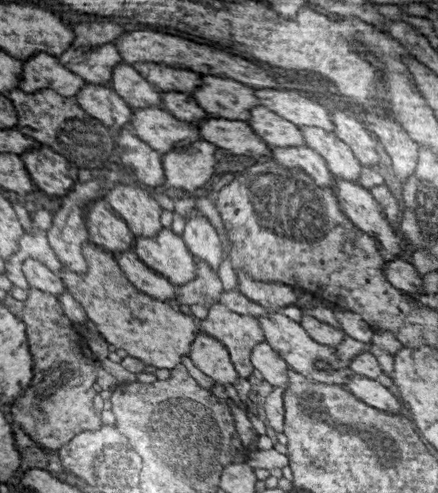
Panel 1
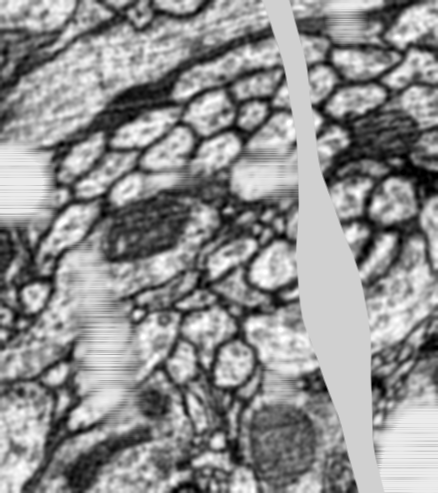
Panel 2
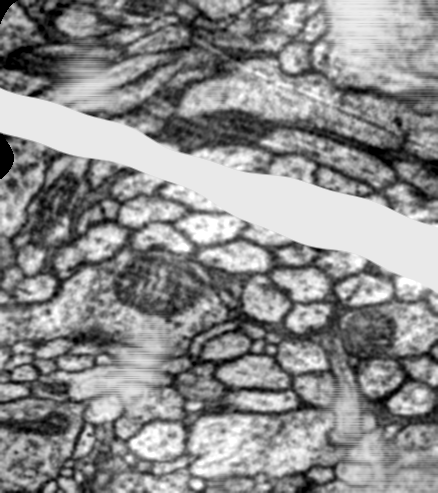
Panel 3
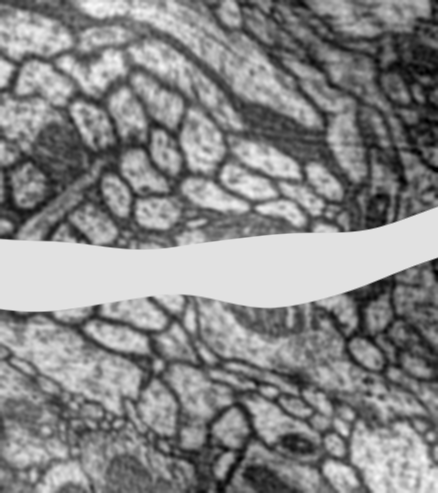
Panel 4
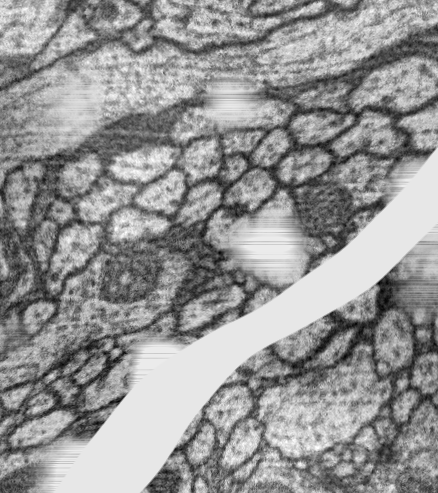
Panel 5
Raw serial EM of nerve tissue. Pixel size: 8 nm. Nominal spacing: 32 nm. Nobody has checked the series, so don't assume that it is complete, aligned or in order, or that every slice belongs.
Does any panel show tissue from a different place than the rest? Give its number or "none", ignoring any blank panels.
none

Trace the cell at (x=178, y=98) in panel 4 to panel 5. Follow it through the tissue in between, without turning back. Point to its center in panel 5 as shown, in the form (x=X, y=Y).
(x=239, y=142)

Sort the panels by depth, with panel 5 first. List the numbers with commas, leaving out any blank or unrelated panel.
5, 2, 1, 3, 4

